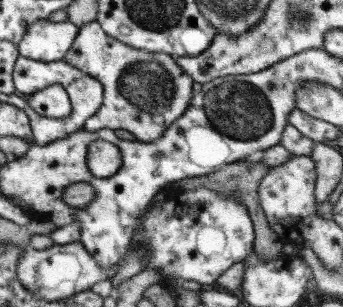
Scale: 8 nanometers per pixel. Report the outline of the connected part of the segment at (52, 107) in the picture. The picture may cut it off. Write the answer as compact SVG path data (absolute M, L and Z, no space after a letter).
M58 85L36 91L34 95L28 97L26 103L30 105L32 111L36 111L38 115L48 117L48 119L64 119L72 111L68 93L64 89L60 89Z

